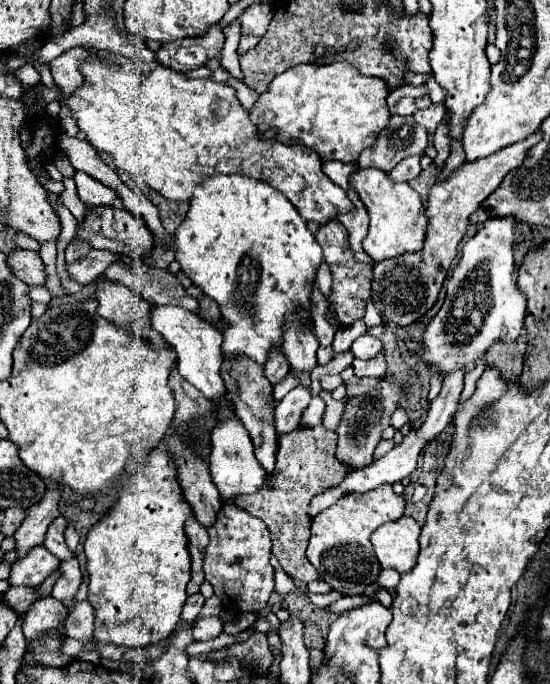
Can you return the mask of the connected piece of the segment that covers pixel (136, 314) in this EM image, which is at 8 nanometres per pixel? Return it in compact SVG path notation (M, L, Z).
M101 281L95 293L99 301L97 313L121 327L131 325L143 339L147 339L153 347L163 347L165 339L159 333L153 333L149 325L149 309L151 303L137 297L129 287L113 281Z

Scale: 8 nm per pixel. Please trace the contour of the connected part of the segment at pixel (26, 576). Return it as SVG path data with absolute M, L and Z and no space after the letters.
M43 545L33 547L23 559L17 559L11 567L11 575L7 583L11 587L15 585L41 585L57 567L59 559L49 553Z

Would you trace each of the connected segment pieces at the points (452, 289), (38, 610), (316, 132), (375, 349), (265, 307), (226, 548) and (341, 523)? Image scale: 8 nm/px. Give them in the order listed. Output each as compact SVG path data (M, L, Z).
M493 217L481 223L475 237L471 237L463 245L461 259L445 287L445 301L425 331L423 361L437 367L443 375L449 373L449 369L457 369L457 365L461 365L465 371L471 371L475 367L475 359L481 357L495 343L495 339L505 339L507 343L513 343L521 335L527 299L517 287L517 271L513 261L513 223L515 217Z
M43 597L35 601L29 607L29 611L23 615L23 625L21 625L23 635L27 641L33 641L51 629L57 629L65 617L67 609L63 607L61 601L53 597Z
M329 63L329 65L297 65L287 69L285 73L277 75L269 91L263 93L257 101L257 105L251 109L249 117L257 125L259 133L267 129L277 129L277 137L287 143L299 141L307 149L313 149L323 161L325 159L339 159L345 163L355 163L363 149L373 145L381 129L389 125L389 109L387 99L389 89L387 83L379 77L365 77L357 71L351 63Z
M365 333L355 339L355 343L351 345L351 351L357 359L371 359L381 351L381 341L371 337L369 333Z
M211 175L211 177L205 177L195 187L193 197L189 201L189 211L187 211L183 223L175 231L175 259L179 261L181 269L193 279L193 285L201 287L207 297L211 297L211 299L215 299L219 303L221 315L227 321L227 329L223 331L223 335L225 335L223 351L225 353L245 353L251 359L255 359L259 365L265 365L267 355L269 355L269 349L271 347L281 347L281 333L283 333L285 315L289 315L291 311L299 309L299 305L303 307L303 311L301 311L303 317L309 317L311 315L311 301L309 301L311 283L315 281L317 267L323 263L323 253L321 253L321 247L315 241L315 235L309 233L309 229L305 227L305 221L301 219L301 215L297 213L297 209L289 203L289 199L281 191L273 189L265 181L257 181L257 179L251 179L251 177L245 177L245 175Z
M223 505L221 511L217 513L217 523L209 527L209 545L205 553L205 579L213 585L215 595L221 599L223 607L235 613L247 613L255 611L259 613L273 591L273 567L269 563L271 555L271 537L269 531L265 529L265 523L247 511L235 507L235 505Z
M381 485L373 493L353 493L341 497L337 505L319 513L311 523L311 539L307 547L307 559L319 573L319 577L331 585L333 591L343 595L363 595L365 587L379 579L379 561L373 545L369 545L371 533L387 521L397 521L405 511L405 499L395 495L391 485Z

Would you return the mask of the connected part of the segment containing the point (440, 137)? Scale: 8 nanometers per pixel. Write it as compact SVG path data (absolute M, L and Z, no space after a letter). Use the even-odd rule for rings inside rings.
M445 117L445 121L441 121L441 125L437 127L437 131L433 133L433 147L437 149L437 157L435 163L441 167L445 165L445 159L449 157L449 117Z

